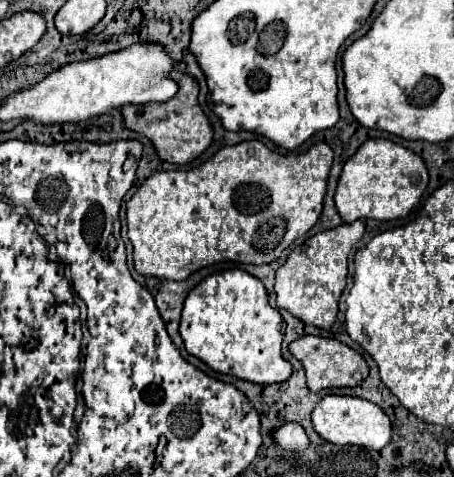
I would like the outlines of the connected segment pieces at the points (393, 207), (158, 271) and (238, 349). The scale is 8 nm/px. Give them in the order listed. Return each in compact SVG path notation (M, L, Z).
M378 137L368 139L346 161L338 179L334 201L344 223L352 223L356 219L378 219L378 221L402 219L418 207L426 185L428 185L428 169L422 157L390 139Z
M242 141L238 145L232 147L222 147L216 155L212 155L206 163L194 167L194 169L180 169L180 171L158 171L154 175L150 175L140 189L132 195L132 199L128 201L128 237L134 245L134 267L138 273L142 275L152 275L152 277L160 277L160 279L172 279L172 281L184 281L200 263L220 263L220 261L234 261L234 263L252 263L252 265L262 265L262 263L272 263L280 257L280 253L292 245L298 237L306 235L312 225L318 221L320 213L322 213L322 201L326 195L326 179L330 173L334 161L334 153L332 149L324 143L318 141L314 143L306 153L298 153L298 155L280 155L276 151L270 151L262 141Z
M226 269L206 277L188 293L182 309L182 319L180 319L180 337L184 341L184 349L190 355L204 361L210 369L244 379L244 381L252 381L258 385L270 385L270 383L286 381L292 373L292 365L284 361L280 353L284 327L286 323L278 313L278 309L270 307L268 303L268 293L262 281L250 275L248 271Z

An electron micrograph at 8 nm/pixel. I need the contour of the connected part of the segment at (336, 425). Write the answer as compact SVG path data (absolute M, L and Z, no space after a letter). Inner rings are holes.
M324 395L312 411L312 423L322 439L336 445L360 445L370 449L382 449L390 443L392 433L390 419L378 405L352 395Z

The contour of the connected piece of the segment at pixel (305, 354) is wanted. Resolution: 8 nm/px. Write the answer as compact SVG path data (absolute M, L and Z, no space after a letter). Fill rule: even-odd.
M304 335L292 341L288 345L288 351L302 363L310 391L322 391L332 387L356 387L364 377L368 377L368 365L364 357L356 349L350 349L348 345L336 339Z

